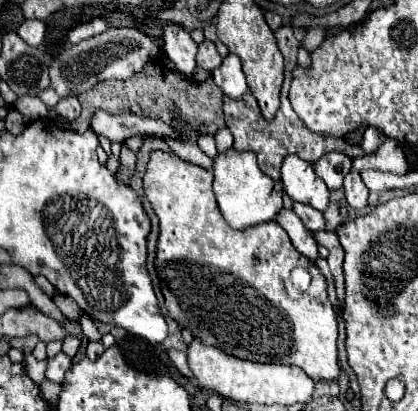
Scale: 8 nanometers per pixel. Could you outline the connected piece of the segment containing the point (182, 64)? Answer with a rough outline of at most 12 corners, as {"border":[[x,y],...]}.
{"border":[[182,26],[164,28],[164,52],[194,78],[198,46]]}

